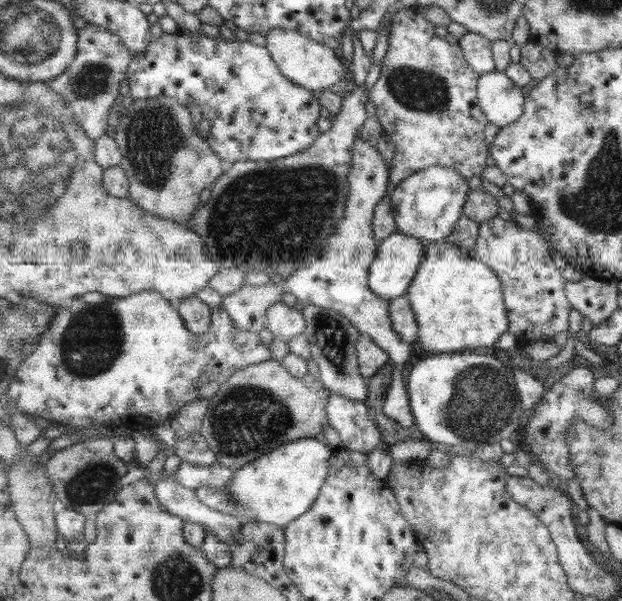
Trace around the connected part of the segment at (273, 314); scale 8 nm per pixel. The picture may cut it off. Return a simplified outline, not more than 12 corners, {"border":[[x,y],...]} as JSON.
{"border":[[300,305],[267,309],[265,328],[289,343],[305,333]]}

